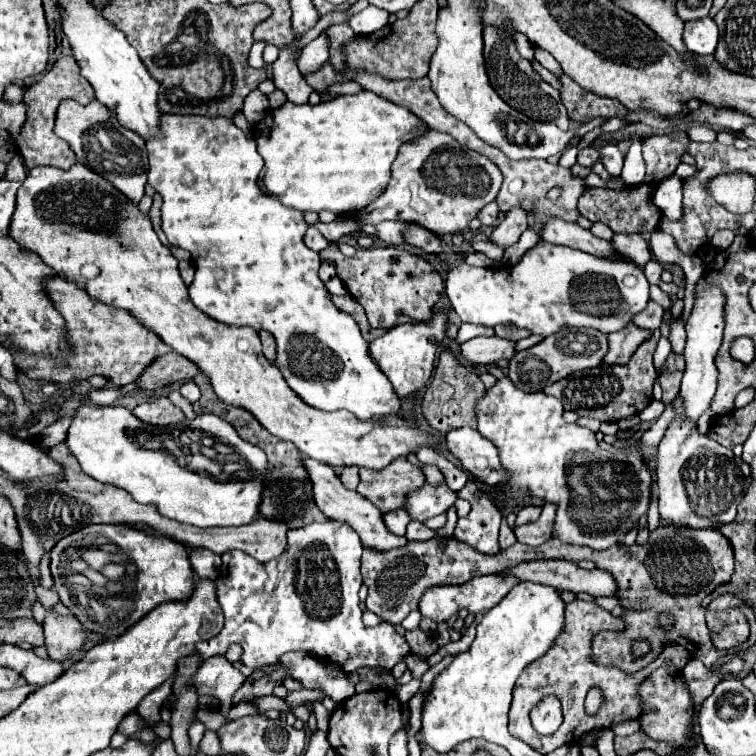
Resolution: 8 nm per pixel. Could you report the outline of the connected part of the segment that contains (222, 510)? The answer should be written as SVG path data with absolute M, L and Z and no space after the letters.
M81 406L77 414L73 414L73 424L69 426L65 442L79 460L83 472L87 472L91 478L127 490L141 504L155 504L157 510L167 518L199 528L251 524L259 514L267 484L265 480L269 476L265 452L241 440L233 426L215 414L199 414L185 424L189 428L199 428L223 444L233 446L247 460L247 472L241 472L237 480L217 482L209 476L199 476L197 472L181 468L163 446L163 434L169 434L169 430L165 426L151 424L143 428L145 424L123 406Z

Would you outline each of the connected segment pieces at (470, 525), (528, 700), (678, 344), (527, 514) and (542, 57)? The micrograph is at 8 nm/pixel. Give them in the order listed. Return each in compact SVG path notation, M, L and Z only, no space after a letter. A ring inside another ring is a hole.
M469 480L463 490L457 492L457 496L471 502L471 512L465 518L457 520L453 536L485 554L499 552L497 536L503 518L501 510L497 510L497 506L477 490L473 480Z
M575 600L575 602L567 604L563 636L557 638L557 644L545 656L541 656L539 660L529 664L525 668L525 672L521 672L521 676L513 688L513 704L509 710L509 732L513 736L517 736L519 740L525 740L539 752L553 752L567 742L577 742L587 732L611 728L623 720L633 720L641 712L641 706L637 700L637 684L641 684L641 680L645 680L645 676L649 672L653 672L653 668L659 668L661 664L671 662L673 668L683 668L691 660L691 654L685 652L685 648L681 648L679 644L665 644L665 648L657 656L657 660L653 660L647 668L643 668L635 674L627 674L615 666L601 666L601 664L595 664L591 658L593 636L599 634L601 630L625 630L625 622L623 622L623 618L615 618L611 612L603 610L595 602ZM591 686L601 688L605 694L605 700L607 700L603 704L603 708L597 712L597 716L587 716L585 708L583 708L585 694ZM551 694L557 696L563 706L563 724L559 726L559 730L555 734L541 736L533 728L529 714L537 706L537 702L541 702L545 696L551 696Z
M682 317L674 319L670 327L670 335L668 339L671 343L672 351L676 355L681 355L683 353L686 338L685 325L682 322Z
M525 506L519 510L517 514L517 520L515 520L515 528L521 526L521 524L529 524L529 522L535 522L541 514L541 506Z
M535 50L535 60L543 66L543 68L547 68L549 72L553 72L553 74L561 74L563 70L561 70L561 66L549 56L549 52L543 52L543 50Z

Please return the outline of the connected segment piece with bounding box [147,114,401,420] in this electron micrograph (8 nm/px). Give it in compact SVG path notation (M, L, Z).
M161 114L161 132L159 136L153 136L147 140L147 154L149 154L149 184L157 190L157 194L161 194L163 198L163 206L161 206L161 220L163 220L163 232L167 234L167 240L171 242L171 246L179 246L183 250L191 252L191 260L195 264L195 278L189 286L189 296L191 302L205 312L207 316L211 316L217 322L229 324L229 326L251 326L257 330L267 330L275 336L277 342L277 368L281 370L283 378L287 380L287 384L291 386L293 392L297 392L301 396L303 402L307 402L309 406L317 408L317 410L339 410L345 408L349 412L353 412L359 420L373 420L373 418L385 418L385 416L393 416L399 414L401 408L401 398L397 396L397 392L393 392L393 386L389 382L389 378L381 372L381 368L377 366L377 362L371 358L369 354L369 342L363 338L357 322L353 320L351 314L339 310L333 302L331 302L331 294L325 288L325 284L319 280L317 272L319 272L319 254L313 252L311 248L305 246L303 236L307 232L307 222L303 218L303 212L297 212L293 208L285 208L279 200L267 198L259 186L257 186L257 178L259 172L263 168L263 160L257 152L255 140L247 138L243 130L239 130L233 120L217 116L217 118L207 118L207 116L181 116L181 114Z

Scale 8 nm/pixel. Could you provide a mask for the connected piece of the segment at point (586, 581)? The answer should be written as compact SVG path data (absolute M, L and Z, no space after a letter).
M529 560L523 564L513 564L501 574L511 574L519 582L533 580L549 584L557 590L587 592L593 596L613 596L617 592L617 582L609 572L599 568L583 570L569 560Z

